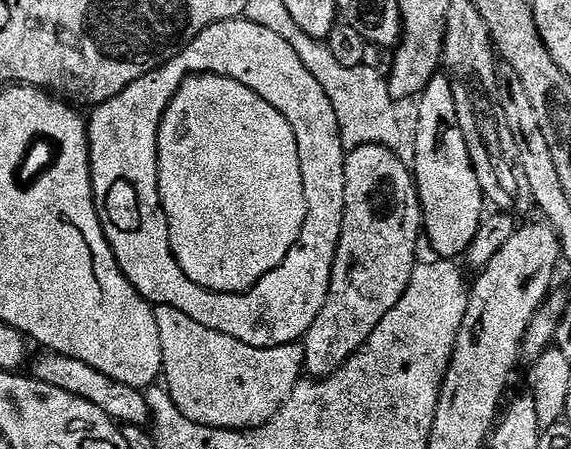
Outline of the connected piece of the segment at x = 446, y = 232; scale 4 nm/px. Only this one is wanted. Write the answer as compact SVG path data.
M436 76L422 95L420 106L417 106L417 137L413 142L413 173L415 184L419 187L419 203L423 206L423 224L425 238L440 254L440 259L455 260L455 257L466 255L471 242L477 236L479 226L485 217L485 199L483 188L477 178L475 165L471 163L471 152L463 129L459 126L461 111L457 101L457 90L450 77Z

